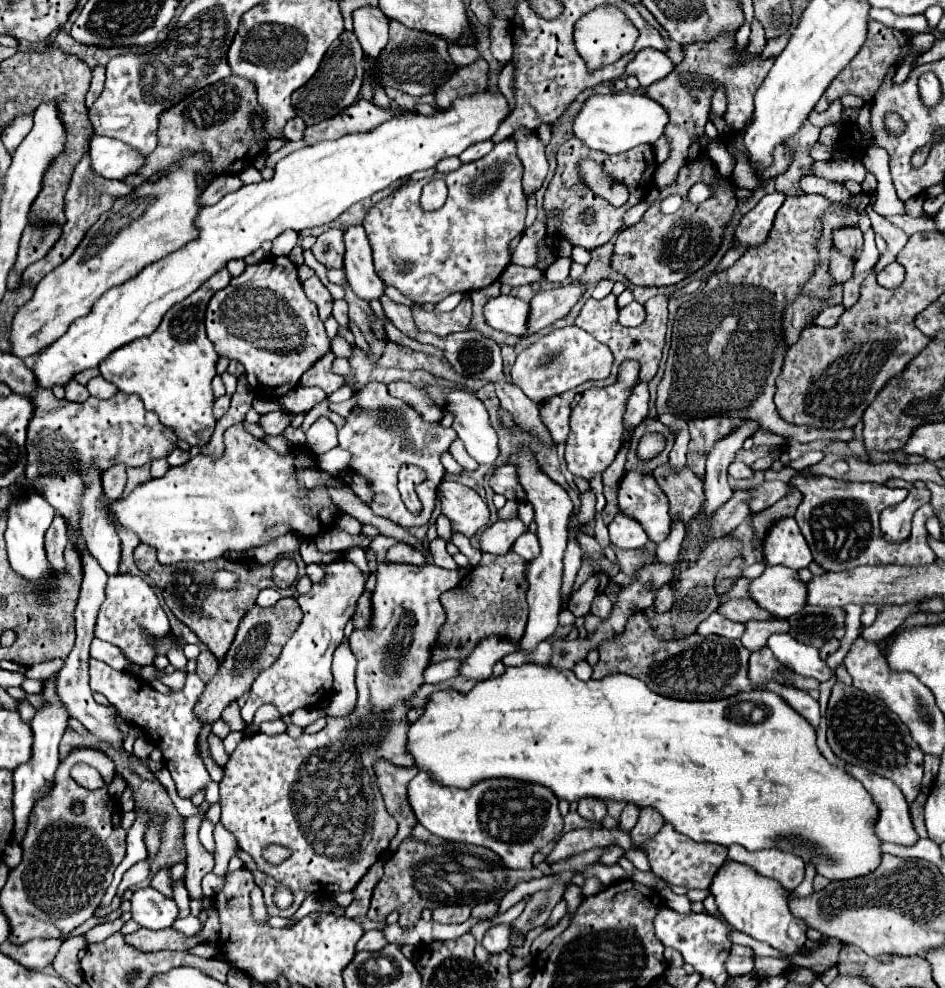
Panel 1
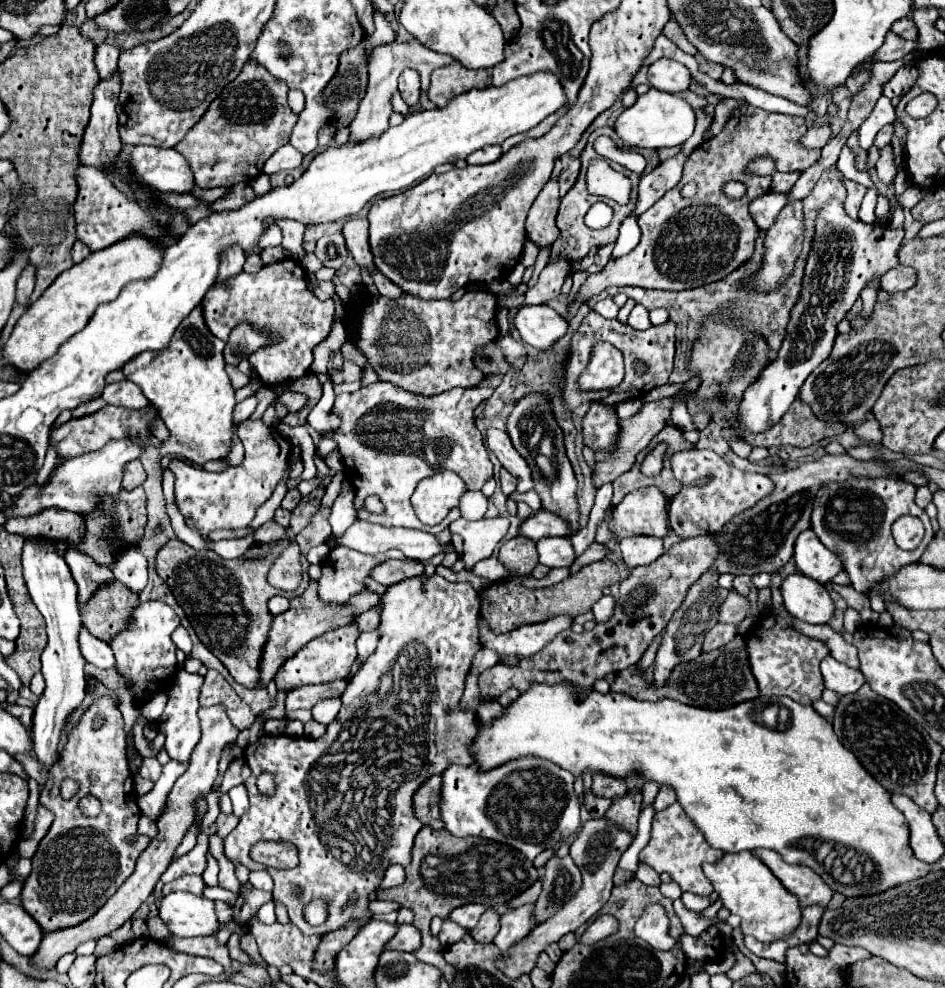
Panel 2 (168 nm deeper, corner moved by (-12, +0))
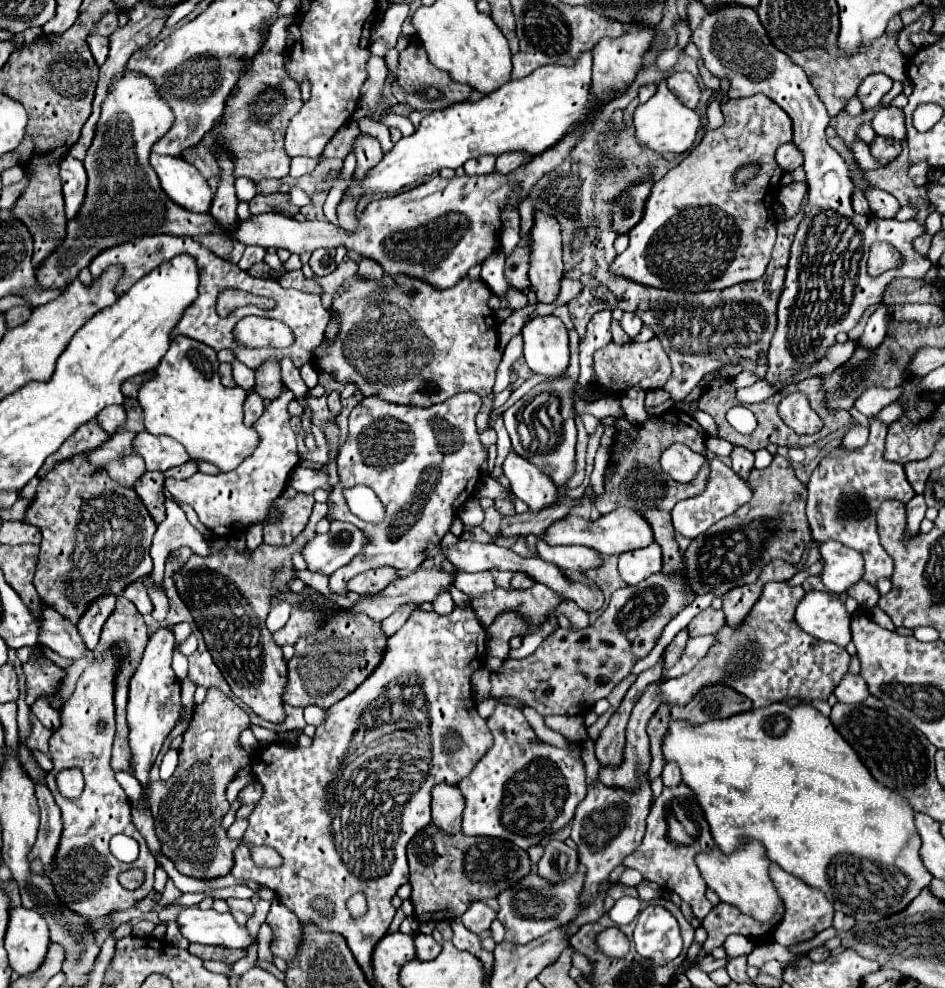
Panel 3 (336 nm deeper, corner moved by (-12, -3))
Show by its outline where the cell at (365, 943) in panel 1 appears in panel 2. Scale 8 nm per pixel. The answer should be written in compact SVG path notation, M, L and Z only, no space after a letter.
M413 924L399 926L395 938L387 944L387 950L403 950L403 952L415 952L421 946L421 934Z

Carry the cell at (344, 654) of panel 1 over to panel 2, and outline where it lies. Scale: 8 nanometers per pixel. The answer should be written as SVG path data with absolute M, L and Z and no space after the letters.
M371 630L371 632L361 632L359 634L359 638L357 638L357 650L359 650L361 662L365 662L373 654L377 642L379 642L379 630Z

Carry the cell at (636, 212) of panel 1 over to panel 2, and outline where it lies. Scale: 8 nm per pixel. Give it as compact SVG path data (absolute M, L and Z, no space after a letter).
M625 218L619 228L619 238L615 242L615 250L612 251L610 260L615 260L623 254L629 254L637 246L639 238L641 238L641 232L637 226L637 218Z

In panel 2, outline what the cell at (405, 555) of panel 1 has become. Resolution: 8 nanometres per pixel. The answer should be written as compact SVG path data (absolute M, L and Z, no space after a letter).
M387 560L371 570L371 578L383 586L391 586L391 584L397 584L399 580L409 580L409 578L415 578L421 574L423 574L423 564L419 564L415 560L407 560L407 562Z

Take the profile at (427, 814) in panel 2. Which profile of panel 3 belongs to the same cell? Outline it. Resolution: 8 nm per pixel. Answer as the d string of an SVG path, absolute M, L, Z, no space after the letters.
M437 783L431 791L431 817L443 833L459 833L463 813L463 795L455 785Z

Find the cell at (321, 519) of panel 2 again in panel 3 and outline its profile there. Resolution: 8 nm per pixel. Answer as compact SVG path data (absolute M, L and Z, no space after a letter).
M315 503L307 527L295 539L295 543L287 547L261 543L257 549L247 549L243 553L235 551L233 547L225 547L219 555L209 557L193 553L173 575L177 593L189 607L195 625L199 627L215 665L231 685L233 695L249 705L259 717L273 723L281 723L285 719L281 693L287 683L287 665L283 661L281 647L277 647L271 631L265 625L265 617L277 593L291 591L289 581L295 579L295 565L291 557L301 553L307 541L317 535L315 525L325 515L327 503Z

